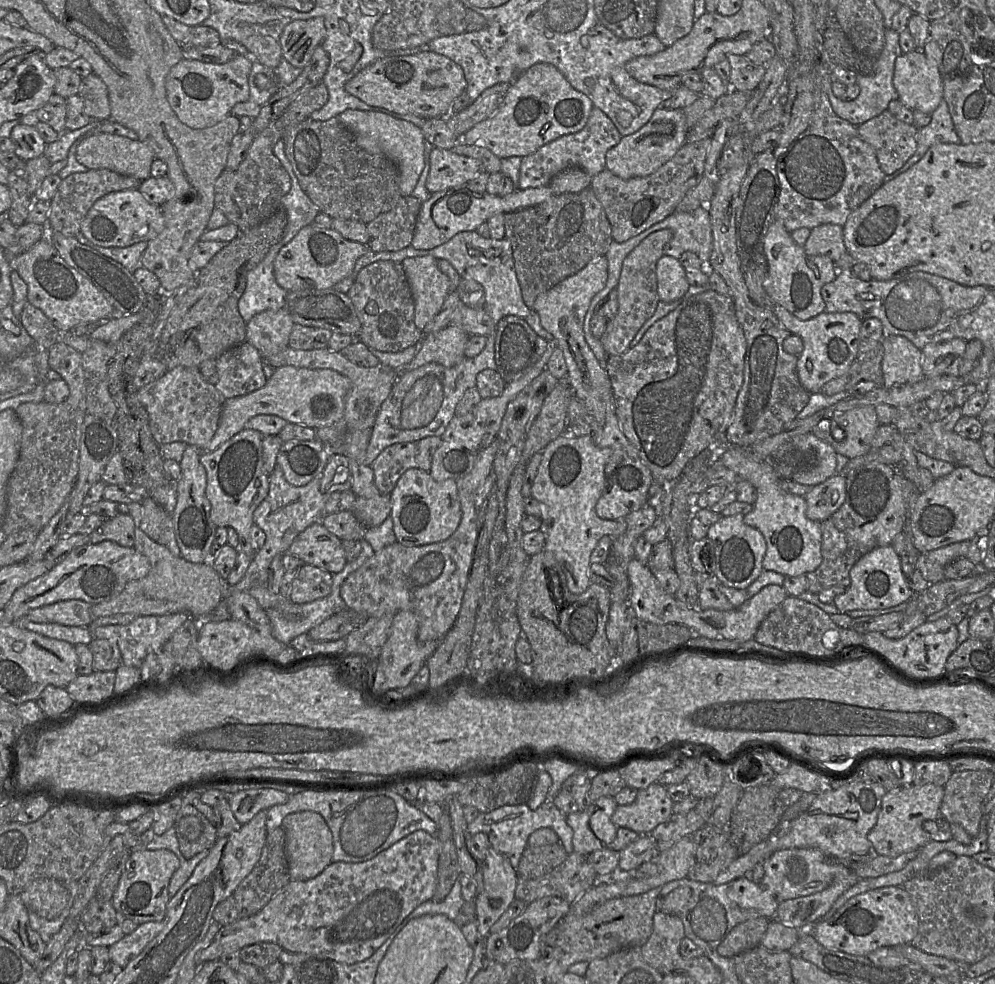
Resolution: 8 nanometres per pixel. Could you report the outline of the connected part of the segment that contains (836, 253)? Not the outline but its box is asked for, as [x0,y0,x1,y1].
[803,223,847,262]

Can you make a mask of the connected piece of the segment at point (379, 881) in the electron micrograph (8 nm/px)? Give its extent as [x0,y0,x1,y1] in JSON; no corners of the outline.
[196,830,440,966]

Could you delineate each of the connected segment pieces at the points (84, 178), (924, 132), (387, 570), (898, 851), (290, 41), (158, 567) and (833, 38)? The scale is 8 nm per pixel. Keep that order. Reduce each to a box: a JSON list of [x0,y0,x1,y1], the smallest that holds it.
[[46,169,142,237],[899,98,961,174],[340,438,498,642],[867,784,944,857],[279,17,326,69],[91,504,225,621],[821,12,903,126]]

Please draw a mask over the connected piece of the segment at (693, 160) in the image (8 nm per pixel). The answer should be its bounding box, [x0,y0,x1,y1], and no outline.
[590,137,711,242]

